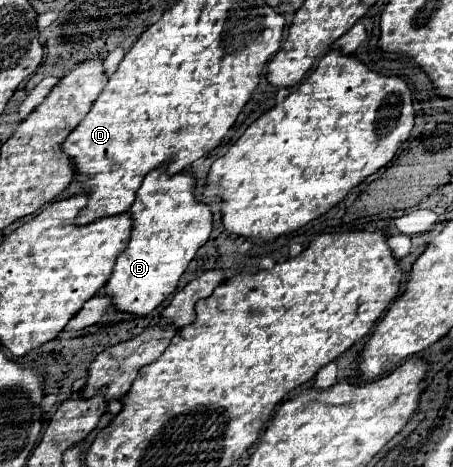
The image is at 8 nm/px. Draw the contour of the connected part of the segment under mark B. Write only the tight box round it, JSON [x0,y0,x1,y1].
[105,165,211,315]

